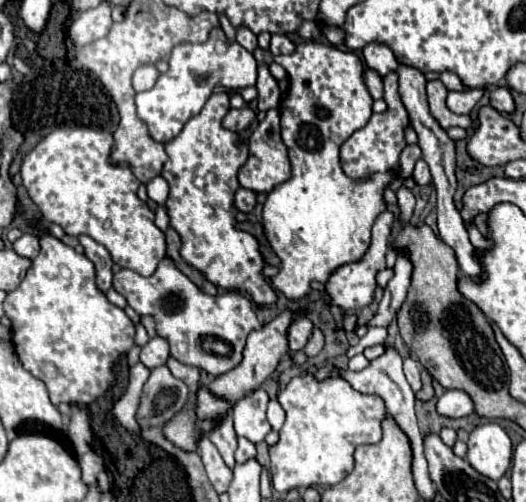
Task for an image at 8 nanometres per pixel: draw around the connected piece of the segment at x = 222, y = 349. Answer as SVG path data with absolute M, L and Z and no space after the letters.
M164 257L156 273L150 277L142 277L132 269L118 271L112 287L138 315L154 317L156 333L170 343L170 355L174 359L184 365L204 369L210 375L222 375L234 369L242 359L248 333L262 327L246 295L240 291L208 295L196 287L170 257Z

